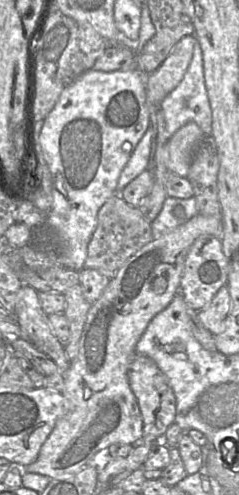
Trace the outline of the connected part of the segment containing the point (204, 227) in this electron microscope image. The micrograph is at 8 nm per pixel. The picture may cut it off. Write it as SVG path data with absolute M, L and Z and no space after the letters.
M199 213L175 229L145 244L110 278L102 295L90 304L79 340L78 354L64 373L62 393L68 400L68 411L57 421L41 446L37 459L28 466L21 467L22 471L51 479L67 477L88 466L99 451L107 449L110 445L134 445L143 439L143 419L128 379L130 364L137 355L136 345L153 317L164 310L179 293L186 255L193 242L202 236L221 237L222 231L221 218Z

